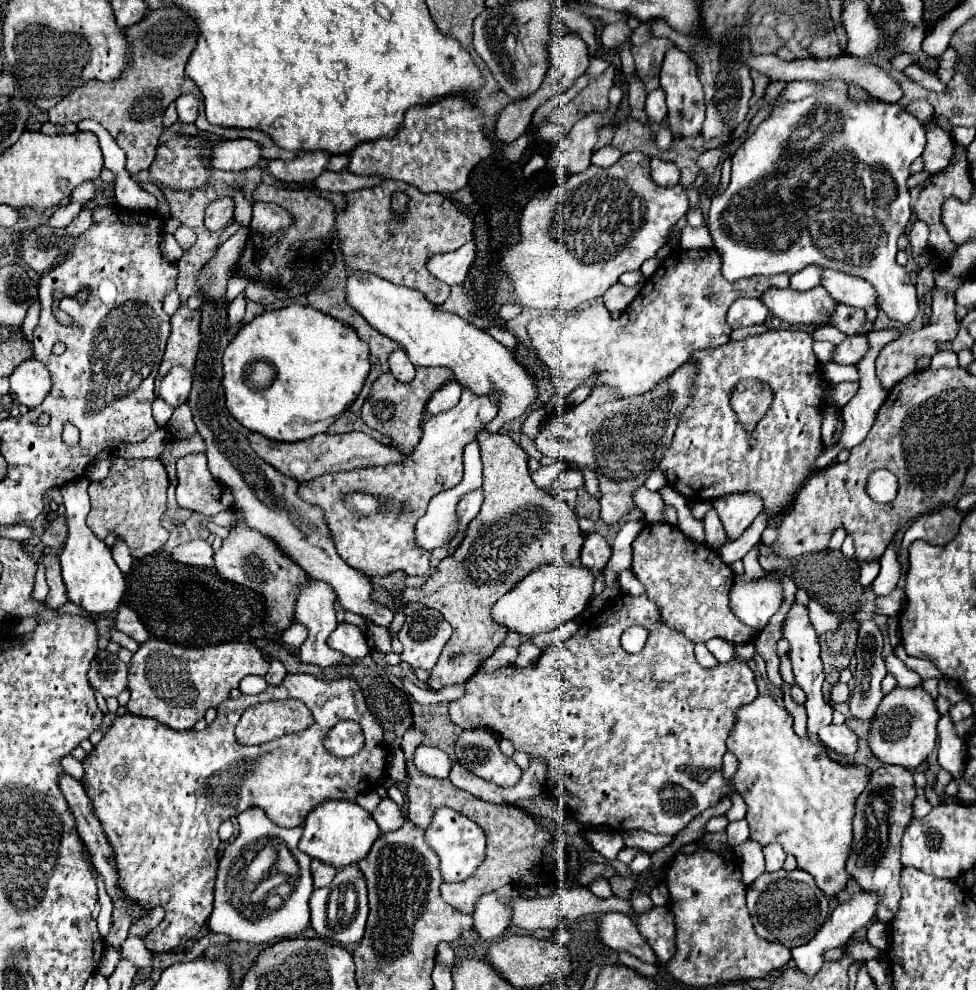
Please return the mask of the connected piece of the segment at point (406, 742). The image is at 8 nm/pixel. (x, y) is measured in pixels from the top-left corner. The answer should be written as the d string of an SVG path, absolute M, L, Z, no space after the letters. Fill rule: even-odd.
M409 727L403 735L403 743L401 743L401 749L403 753L407 753L407 757L413 757L413 751L417 745L421 745L423 741L423 733L417 729L417 727Z

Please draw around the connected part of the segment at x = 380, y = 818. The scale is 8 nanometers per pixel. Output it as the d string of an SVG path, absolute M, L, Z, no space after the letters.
M387 797L387 799L381 799L377 811L373 813L373 819L375 823L379 825L381 833L389 833L389 831L395 831L401 827L401 823L405 823L401 811L397 809L397 805Z

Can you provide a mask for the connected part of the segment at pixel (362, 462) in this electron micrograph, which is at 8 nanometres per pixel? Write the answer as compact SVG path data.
M249 433L247 439L249 439L253 451L263 461L273 465L283 475L297 479L299 483L311 481L311 479L325 475L325 473L353 471L357 467L367 467L367 465L377 465L377 463L387 465L387 463L397 463L397 461L403 461L409 457L401 451L395 451L391 445L381 445L379 441L375 441L373 437L369 437L365 433L345 433L345 435L319 433L319 435L313 435L309 439L303 439L303 441L295 441L295 443L273 441L273 439L267 439L265 435L259 435L259 433Z

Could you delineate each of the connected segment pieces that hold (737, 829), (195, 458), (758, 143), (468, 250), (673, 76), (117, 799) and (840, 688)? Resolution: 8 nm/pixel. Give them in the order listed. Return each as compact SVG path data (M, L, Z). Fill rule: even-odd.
M741 819L741 821L729 823L729 827L727 827L727 839L729 839L729 845L731 845L731 847L737 847L737 845L745 843L745 841L749 839L747 821Z
M189 453L179 457L177 503L211 517L219 511L233 509L235 497L227 487L213 479L205 453Z
M819 91L815 95L809 95L801 101L775 101L769 115L757 125L757 129L753 133L747 135L747 139L739 145L739 149L733 153L733 173L731 173L731 183L727 187L727 191L723 195L715 195L711 209L707 213L707 227L715 239L715 249L719 251L719 255L723 257L723 277L725 279L743 279L743 277L755 277L755 275L779 275L779 273L797 273L801 269L805 269L807 265L821 265L821 267L829 267L829 269L837 269L837 271L845 271L847 275L857 275L865 281L869 281L873 285L873 289L877 291L877 307L889 317L895 319L903 325L909 325L919 311L919 301L917 301L917 293L915 293L915 283L909 279L909 273L905 271L905 267L897 265L895 257L897 257L897 239L901 233L905 233L905 227L909 225L909 217L911 217L911 205L909 205L909 189L907 189L907 177L909 177L909 165L923 153L925 147L925 131L921 127L921 123L905 111L903 105L899 103L885 103L885 101L853 101L847 93L841 91ZM807 117L809 123L819 129L819 133L823 137L815 139L807 139ZM859 189L865 191L865 197L859 197Z
M471 241L453 253L431 256L427 261L427 269L431 275L435 275L447 285L463 285L473 259L475 259L475 243Z
M671 49L665 55L661 67L661 89L667 95L668 115L667 120L671 131L679 137L695 137L701 133L705 121L705 93L701 81L697 77L697 65L685 55L681 49Z
M307 673L285 675L279 687L269 685L259 695L241 695L239 699L227 699L219 705L217 719L203 731L175 731L159 721L123 715L117 717L111 729L105 733L101 743L93 753L83 761L85 767L85 789L95 805L95 815L103 823L103 829L109 837L109 843L115 851L117 873L121 889L143 907L163 907L165 919L157 925L143 941L149 951L171 951L181 943L191 941L205 919L211 915L213 907L213 891L217 879L217 849L219 835L217 829L223 821L237 817L249 807L261 807L267 817L279 827L297 827L303 825L309 811L313 811L319 803L333 799L355 801L361 791L375 791L375 787L383 785L387 775L387 761L391 751L385 749L383 743L383 727L369 713L365 697L355 679L317 679ZM279 699L299 699L313 713L313 725L305 731L283 735L263 745L245 747L235 741L233 729L243 711L257 703L279 701ZM343 719L355 721L363 735L365 747L353 757L335 757L325 751L325 735ZM117 765L127 765L127 777L115 779L113 769Z
M837 683L831 689L831 701L833 703L845 703L849 699L849 687L845 683Z

